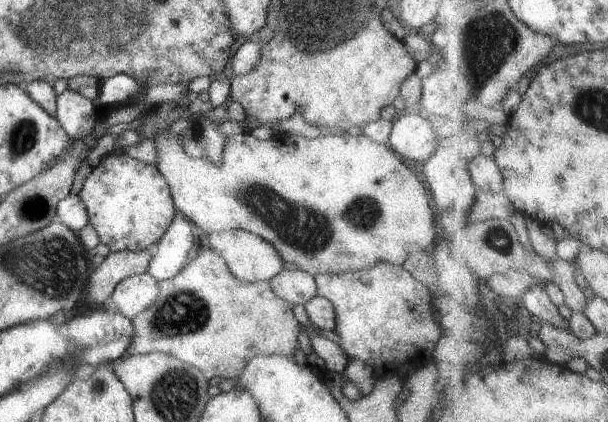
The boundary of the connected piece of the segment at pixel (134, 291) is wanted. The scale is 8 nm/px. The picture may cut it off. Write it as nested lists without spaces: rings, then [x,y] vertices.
[[[146,272],[119,281],[109,297],[117,313],[131,320],[155,301],[157,293],[158,281]]]

